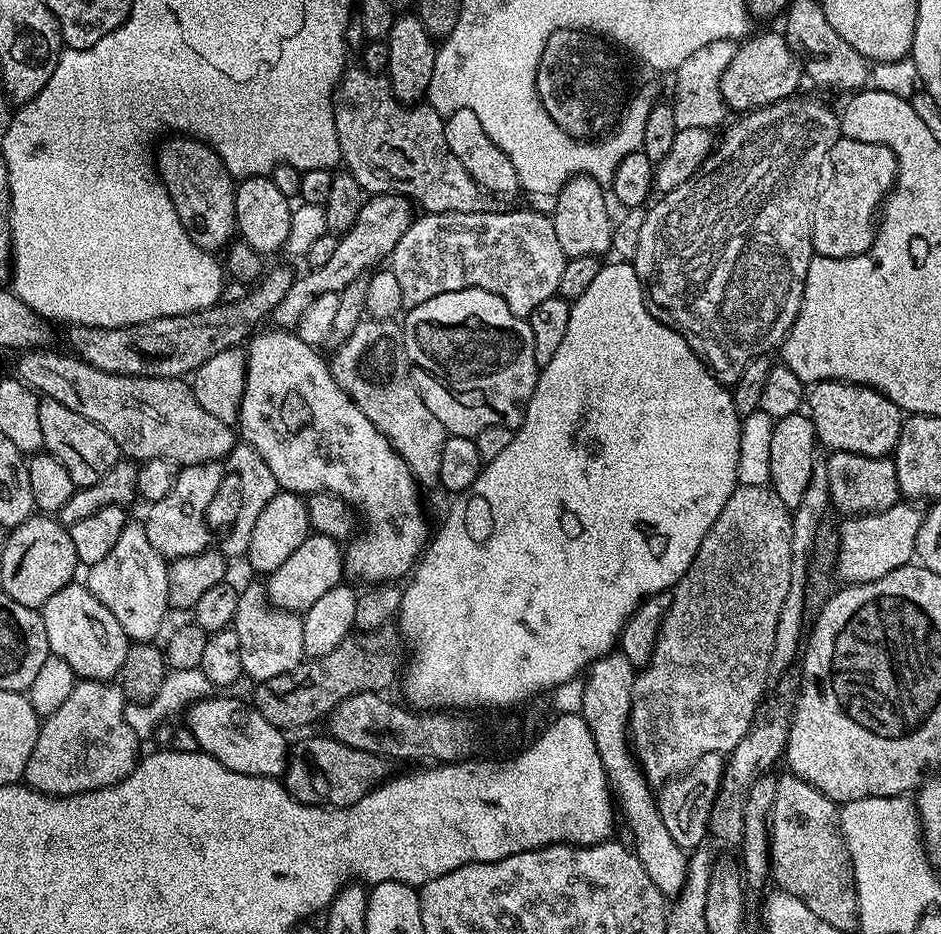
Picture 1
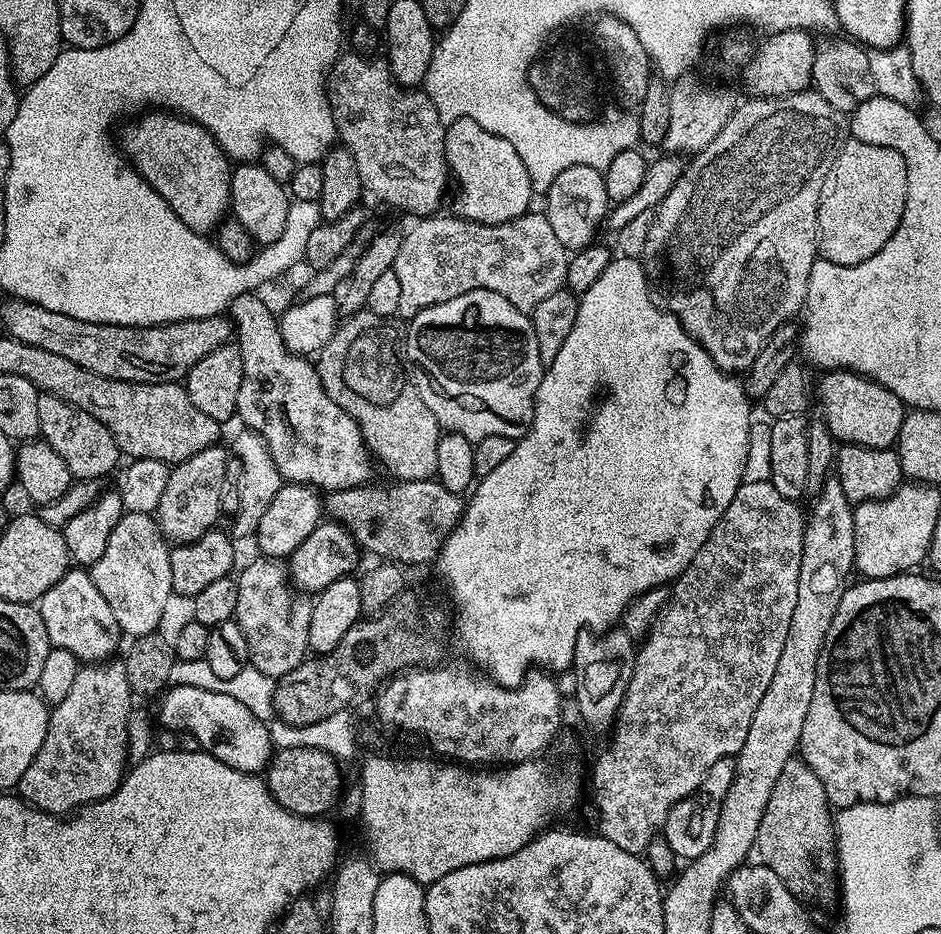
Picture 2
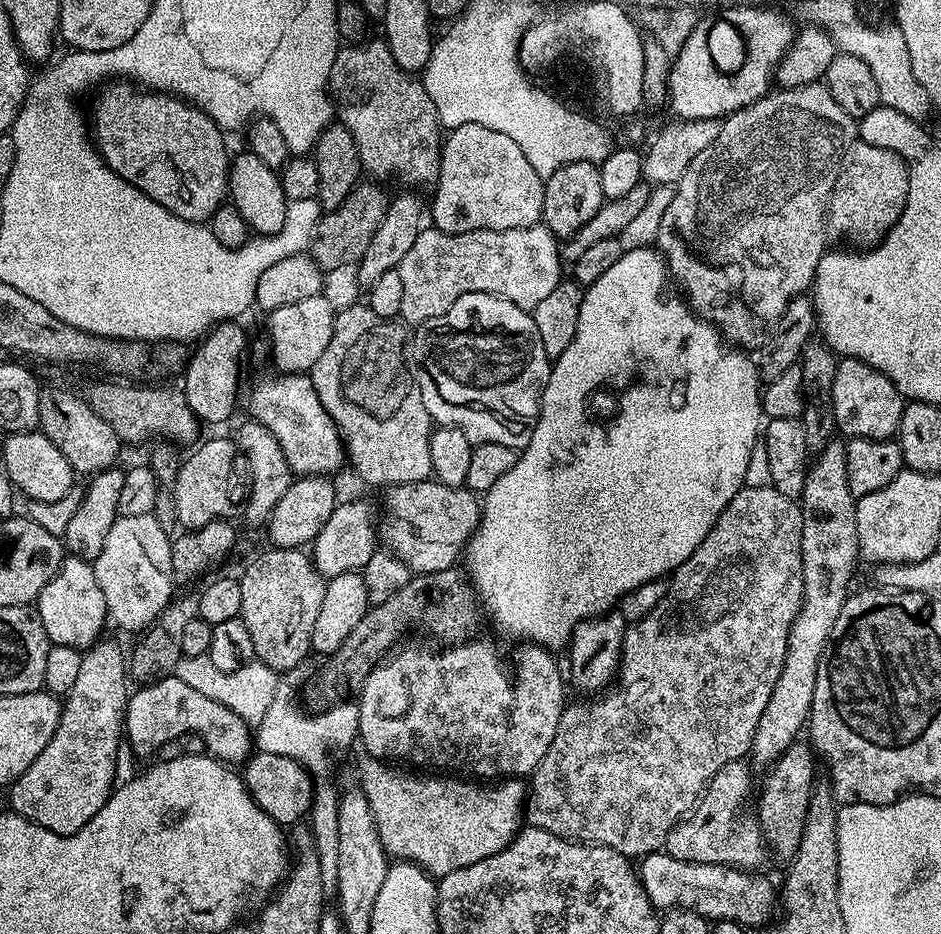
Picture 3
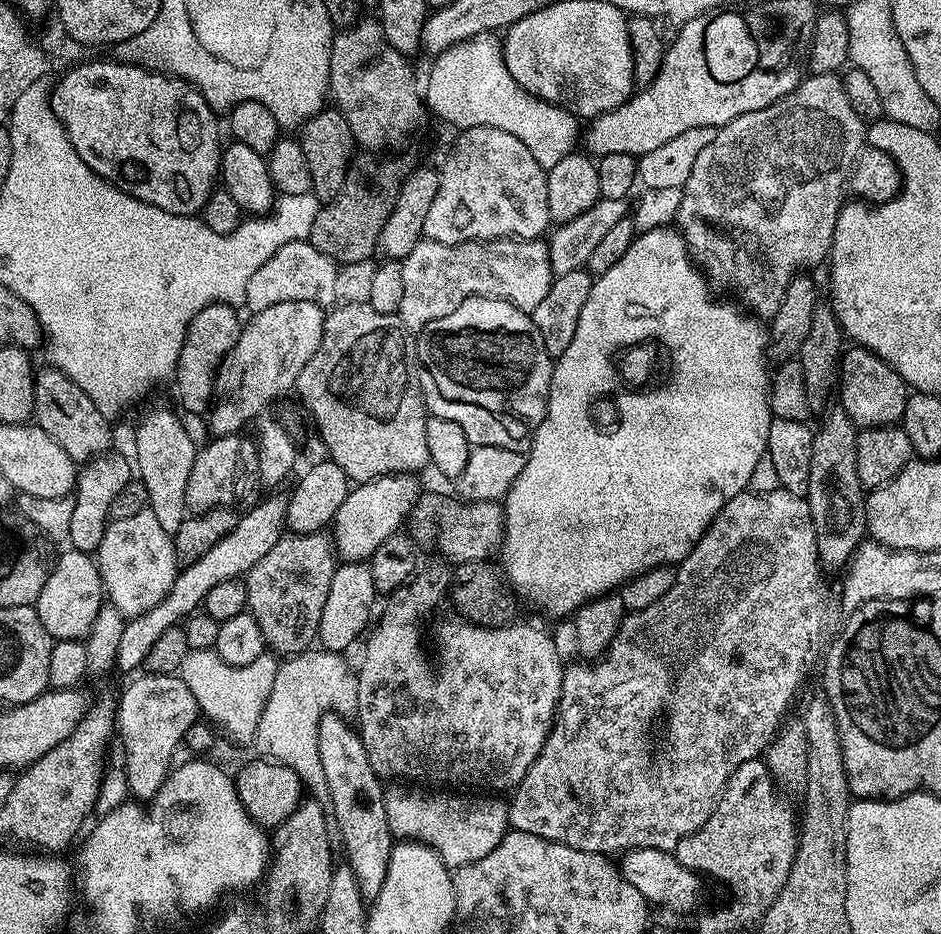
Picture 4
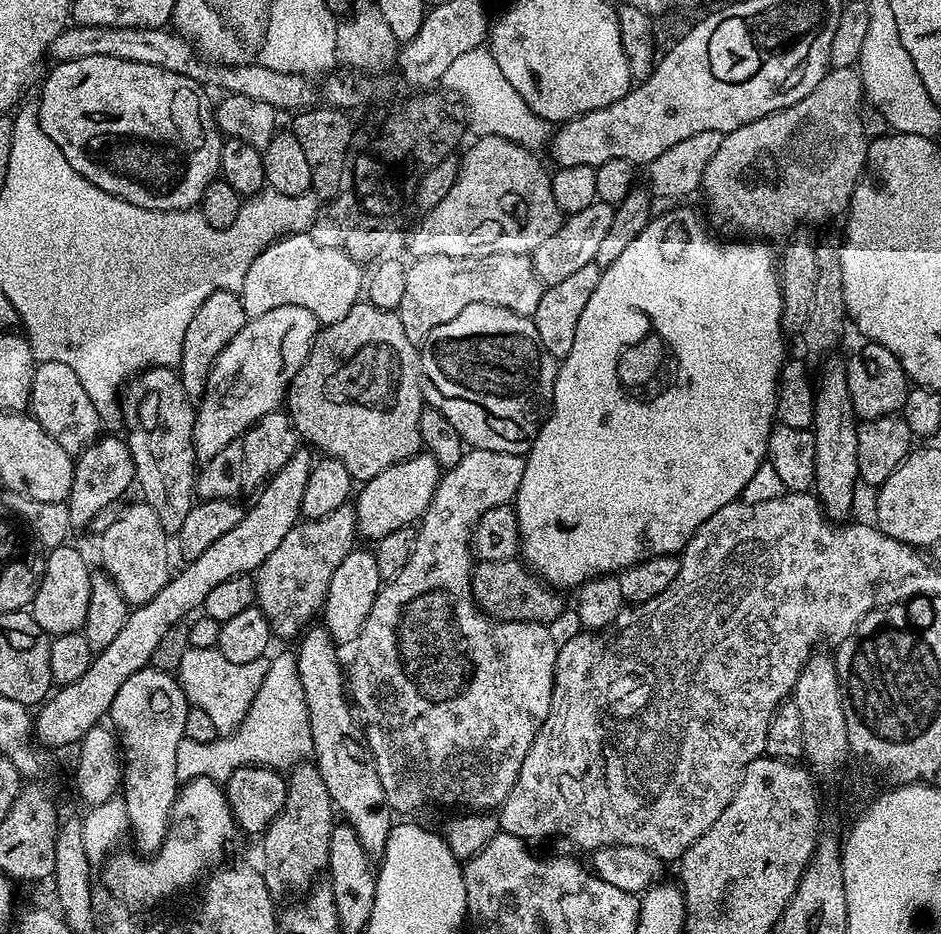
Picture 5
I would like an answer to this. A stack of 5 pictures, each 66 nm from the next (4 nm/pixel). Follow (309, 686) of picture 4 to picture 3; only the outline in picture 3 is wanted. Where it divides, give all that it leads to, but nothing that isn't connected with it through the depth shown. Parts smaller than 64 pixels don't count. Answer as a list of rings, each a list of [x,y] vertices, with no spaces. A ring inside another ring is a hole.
[[[299,671],[283,673],[282,682],[277,686],[274,702],[259,727],[254,732],[254,744],[259,751],[270,754],[282,754],[294,758],[312,775],[312,810],[310,835],[312,837],[318,862],[328,873],[338,870],[338,802],[341,789],[335,788],[328,779],[332,772],[328,769],[328,751],[337,744],[344,748],[347,744],[356,744],[360,734],[360,705],[336,704],[329,712],[320,712],[317,716],[307,716],[296,701],[296,687],[300,684]]]

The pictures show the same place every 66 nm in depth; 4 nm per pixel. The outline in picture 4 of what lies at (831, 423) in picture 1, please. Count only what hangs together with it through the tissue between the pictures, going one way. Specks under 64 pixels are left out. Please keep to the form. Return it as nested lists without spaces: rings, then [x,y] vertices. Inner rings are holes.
[[[852,346],[840,357],[838,404],[852,419],[857,429],[884,428],[903,421],[910,389],[904,379],[878,354]],[[850,349],[850,350],[849,350]],[[840,396],[840,400],[839,400]]]

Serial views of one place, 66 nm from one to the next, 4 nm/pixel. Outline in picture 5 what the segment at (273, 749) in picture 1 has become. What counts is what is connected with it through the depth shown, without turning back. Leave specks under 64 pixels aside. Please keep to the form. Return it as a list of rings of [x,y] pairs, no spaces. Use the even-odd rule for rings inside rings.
[[[151,666],[138,674],[130,674],[126,682],[122,682],[122,690],[118,690],[112,703],[110,724],[119,741],[122,753],[122,795],[129,814],[130,838],[136,845],[135,851],[140,854],[151,854],[158,851],[168,833],[168,819],[176,801],[178,781],[176,779],[176,759],[178,746],[184,739],[186,714],[189,703],[175,675],[159,672]]]

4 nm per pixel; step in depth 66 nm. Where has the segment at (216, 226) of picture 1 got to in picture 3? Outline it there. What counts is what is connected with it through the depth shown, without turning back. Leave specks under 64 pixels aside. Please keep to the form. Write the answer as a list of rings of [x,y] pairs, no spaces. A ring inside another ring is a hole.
[[[131,82],[105,83],[95,95],[96,94],[96,105],[92,108],[92,116],[90,112],[90,132],[94,137],[94,147],[96,151],[100,153],[101,158],[104,159],[105,166],[114,174],[118,174],[118,178],[130,182],[130,186],[134,186],[142,194],[146,194],[151,200],[161,204],[166,212],[172,213],[172,215],[179,218],[181,222],[188,222],[188,220],[207,222],[214,214],[214,210],[217,206],[225,203],[226,197],[228,196],[228,165],[230,163],[230,152],[224,149],[225,133],[219,126],[215,124],[201,108],[197,108],[195,104],[187,100],[181,100],[180,97],[173,96],[167,92],[145,90]]]

